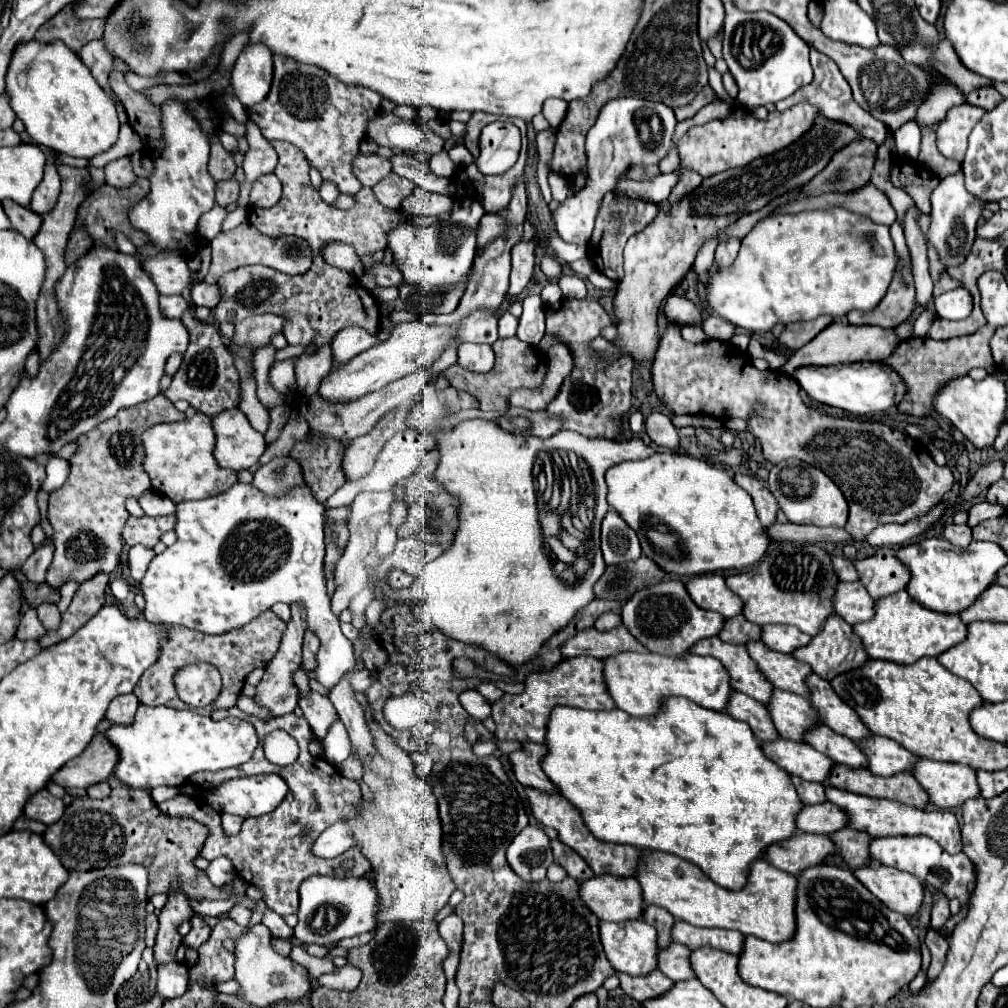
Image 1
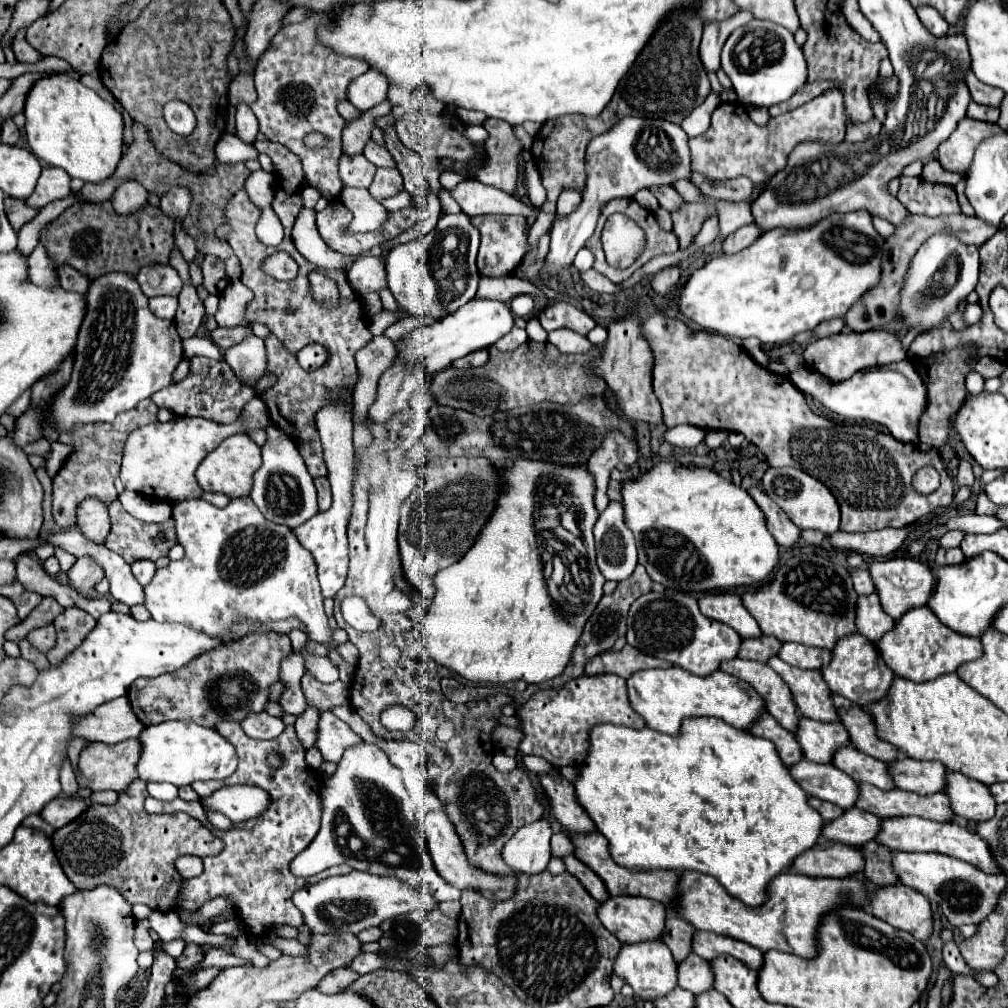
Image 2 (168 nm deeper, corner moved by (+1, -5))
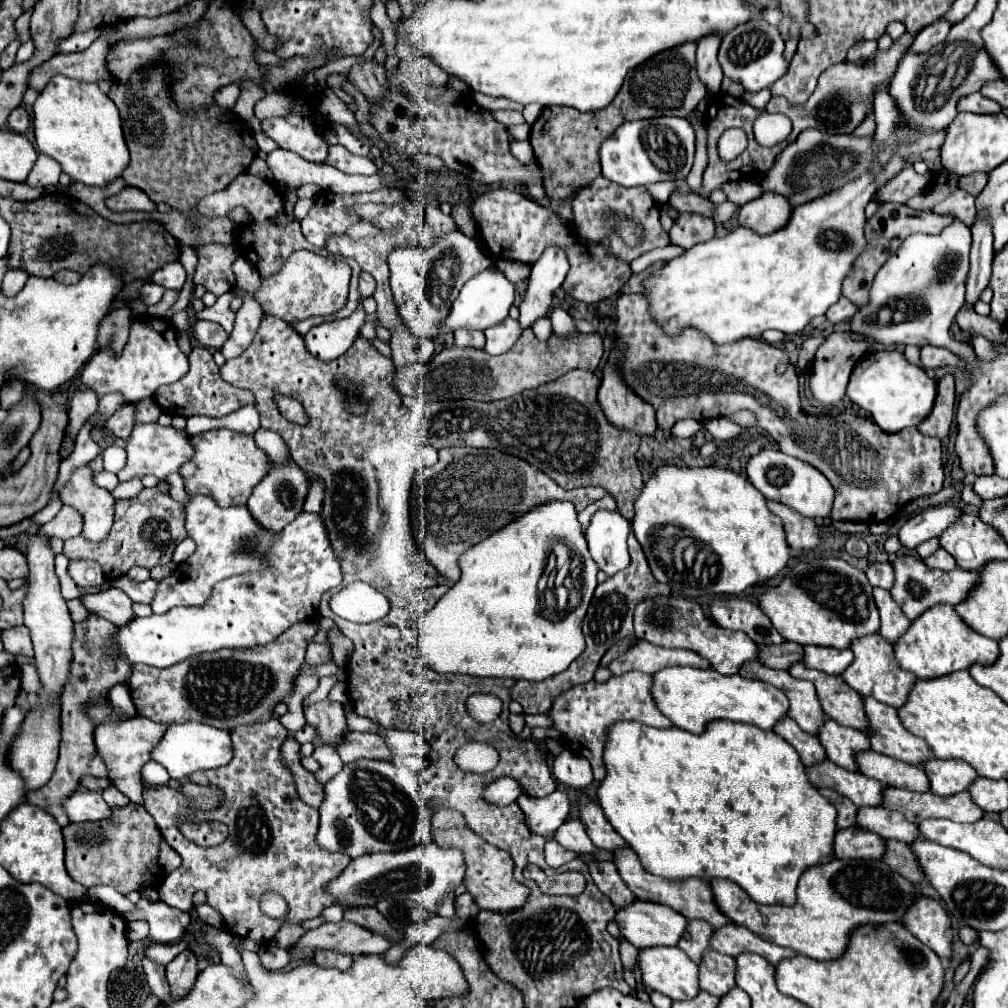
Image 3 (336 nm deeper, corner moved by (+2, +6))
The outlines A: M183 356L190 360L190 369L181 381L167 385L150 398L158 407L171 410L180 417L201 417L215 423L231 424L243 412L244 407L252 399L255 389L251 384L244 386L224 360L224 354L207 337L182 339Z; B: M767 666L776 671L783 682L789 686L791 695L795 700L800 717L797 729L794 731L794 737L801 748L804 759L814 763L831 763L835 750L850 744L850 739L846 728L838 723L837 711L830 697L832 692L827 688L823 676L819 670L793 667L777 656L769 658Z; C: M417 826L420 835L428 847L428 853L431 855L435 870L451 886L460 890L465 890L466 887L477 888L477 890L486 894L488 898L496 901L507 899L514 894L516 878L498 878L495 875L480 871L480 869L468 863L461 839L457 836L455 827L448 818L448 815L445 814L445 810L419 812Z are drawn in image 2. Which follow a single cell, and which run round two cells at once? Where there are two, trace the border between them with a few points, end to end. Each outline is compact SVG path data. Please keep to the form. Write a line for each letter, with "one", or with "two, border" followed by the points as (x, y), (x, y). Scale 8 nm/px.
A: two, border (189, 359), (195, 355), (203, 355), (216, 360), (223, 360)
B: two, border (800, 715), (803, 714), (808, 718), (817, 720), (837, 722)
C: one

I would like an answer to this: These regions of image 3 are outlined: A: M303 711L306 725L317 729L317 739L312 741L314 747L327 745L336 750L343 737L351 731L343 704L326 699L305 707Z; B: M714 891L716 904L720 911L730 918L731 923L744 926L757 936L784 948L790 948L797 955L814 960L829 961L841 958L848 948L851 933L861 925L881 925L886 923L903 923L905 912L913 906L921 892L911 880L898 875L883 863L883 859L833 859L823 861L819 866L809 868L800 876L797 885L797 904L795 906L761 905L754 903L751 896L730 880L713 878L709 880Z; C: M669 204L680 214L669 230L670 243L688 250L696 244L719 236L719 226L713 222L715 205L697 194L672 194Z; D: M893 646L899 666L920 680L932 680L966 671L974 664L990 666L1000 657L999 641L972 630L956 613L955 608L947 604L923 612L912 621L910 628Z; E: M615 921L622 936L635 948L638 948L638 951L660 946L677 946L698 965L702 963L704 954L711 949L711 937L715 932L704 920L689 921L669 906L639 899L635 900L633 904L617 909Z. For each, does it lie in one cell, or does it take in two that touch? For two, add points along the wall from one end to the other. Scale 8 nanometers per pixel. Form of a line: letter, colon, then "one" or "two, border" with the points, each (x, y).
A: one
B: one
C: two, border (680, 213), (684, 211), (700, 213), (712, 219)
D: one
E: two, border (688, 920), (682, 933), (677, 945)

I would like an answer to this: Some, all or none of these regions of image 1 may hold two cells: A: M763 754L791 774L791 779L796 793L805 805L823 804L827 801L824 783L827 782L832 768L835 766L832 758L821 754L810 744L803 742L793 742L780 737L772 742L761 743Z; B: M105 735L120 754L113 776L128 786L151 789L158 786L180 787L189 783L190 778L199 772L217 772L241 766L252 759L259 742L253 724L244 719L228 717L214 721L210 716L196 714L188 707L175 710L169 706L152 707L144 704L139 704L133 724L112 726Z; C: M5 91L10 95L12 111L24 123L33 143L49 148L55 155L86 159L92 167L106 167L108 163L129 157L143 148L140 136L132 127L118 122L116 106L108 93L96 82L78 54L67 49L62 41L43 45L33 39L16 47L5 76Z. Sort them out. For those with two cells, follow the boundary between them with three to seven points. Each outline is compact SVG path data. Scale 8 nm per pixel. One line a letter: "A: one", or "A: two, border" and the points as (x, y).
A: two, border (791, 775), (801, 777), (807, 781), (819, 782), (823, 785)
B: one
C: two, border (120, 124), (117, 139), (111, 147), (97, 154), (89, 161)

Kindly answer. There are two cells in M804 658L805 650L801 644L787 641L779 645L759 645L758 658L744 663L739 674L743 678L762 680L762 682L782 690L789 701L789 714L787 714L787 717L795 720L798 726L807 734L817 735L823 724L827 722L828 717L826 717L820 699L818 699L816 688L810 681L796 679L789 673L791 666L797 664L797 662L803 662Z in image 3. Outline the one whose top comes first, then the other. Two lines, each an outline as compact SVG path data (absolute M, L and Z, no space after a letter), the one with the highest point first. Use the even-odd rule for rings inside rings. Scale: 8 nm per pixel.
M784 642L784 644L761 646L759 645L758 661L773 670L790 671L792 665L803 662L805 650L801 644Z
M756 660L748 661L740 668L740 676L762 680L782 690L789 701L789 714L807 734L817 735L828 717L824 713L816 688L810 681L796 679L789 671L773 670Z

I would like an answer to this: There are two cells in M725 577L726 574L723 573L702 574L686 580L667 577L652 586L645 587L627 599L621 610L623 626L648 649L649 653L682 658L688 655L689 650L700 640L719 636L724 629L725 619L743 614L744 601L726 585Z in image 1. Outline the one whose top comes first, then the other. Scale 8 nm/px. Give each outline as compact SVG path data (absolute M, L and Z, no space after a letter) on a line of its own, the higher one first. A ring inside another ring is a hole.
M702 574L686 578L688 594L699 608L721 614L730 619L743 614L744 601L730 590L725 582L726 574Z
M667 577L637 591L621 610L623 626L641 642L649 653L682 658L697 642L720 635L725 618L717 612L703 610L688 594L684 578Z

